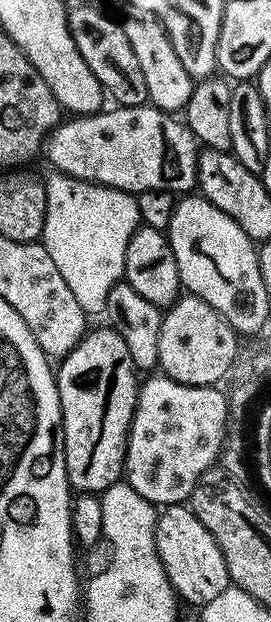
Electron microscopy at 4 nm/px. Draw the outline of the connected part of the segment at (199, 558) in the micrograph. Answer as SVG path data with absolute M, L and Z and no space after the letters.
M172 504L158 513L155 521L155 549L172 591L184 605L202 606L213 602L217 594L228 591L231 579L221 554L221 546L217 546L217 542L213 542L213 534L209 534L209 530L197 522L190 507Z

